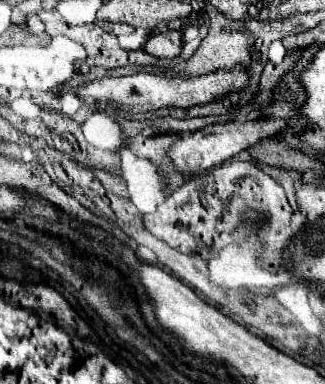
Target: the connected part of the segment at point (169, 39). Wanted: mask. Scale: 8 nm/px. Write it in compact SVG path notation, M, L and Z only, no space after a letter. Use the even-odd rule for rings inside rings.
M163 31L163 33L157 33L153 35L147 45L143 47L149 55L153 57L159 57L159 59L173 59L181 53L181 47L183 47L183 37L179 31Z

